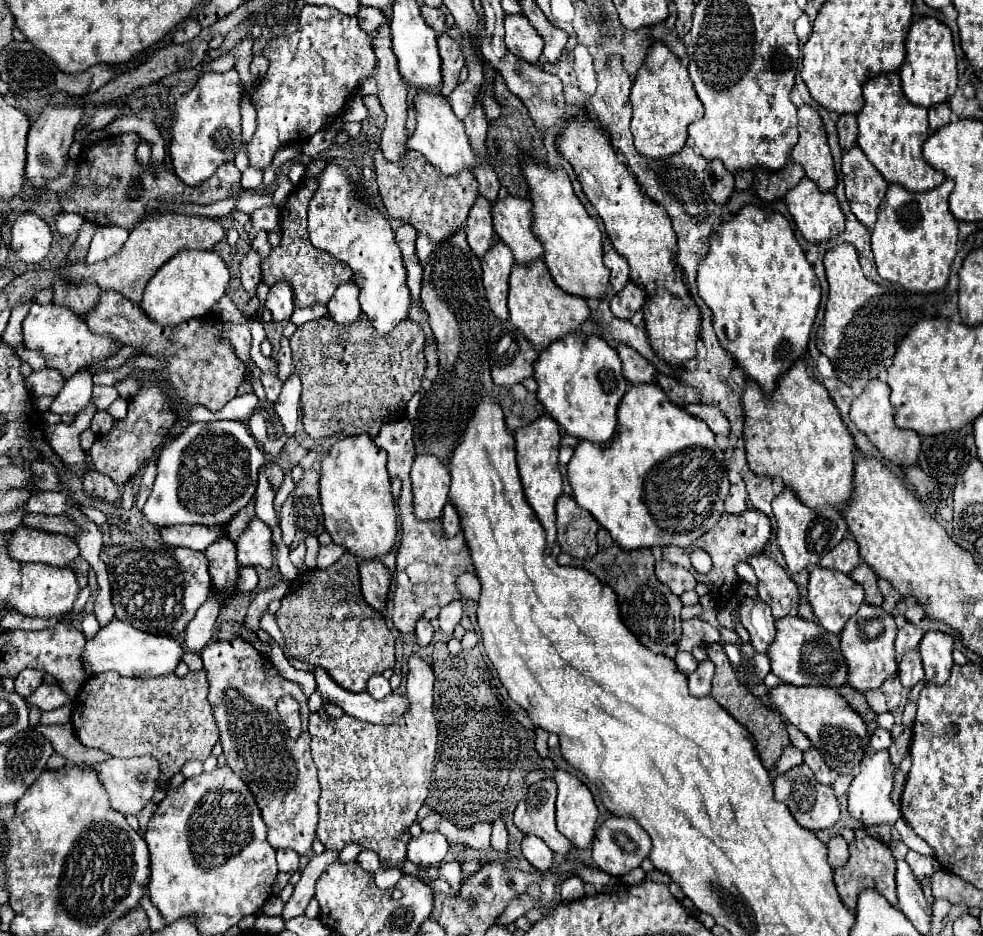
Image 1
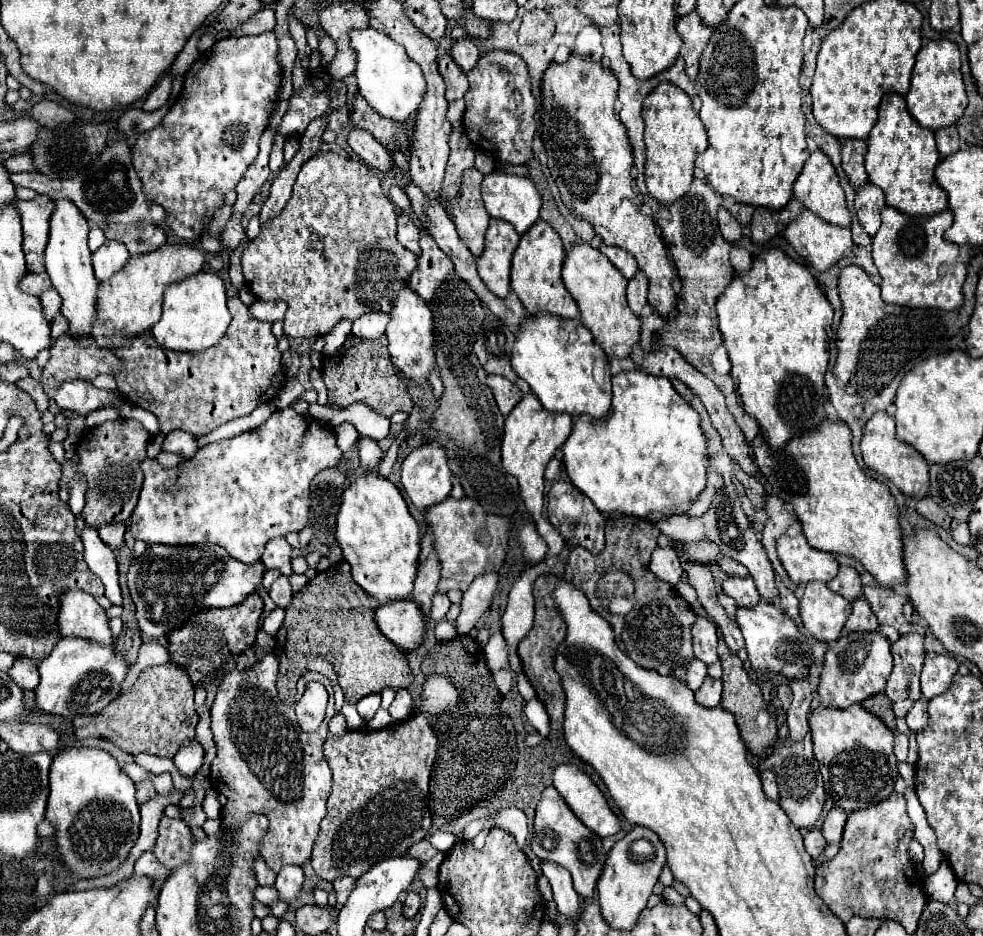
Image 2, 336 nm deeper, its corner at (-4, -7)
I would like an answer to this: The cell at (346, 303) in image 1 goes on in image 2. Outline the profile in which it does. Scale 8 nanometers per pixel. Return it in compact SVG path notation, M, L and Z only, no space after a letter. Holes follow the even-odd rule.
M369 312L363 314L353 322L353 336L363 338L363 340L373 340L385 334L389 322L389 314L383 312Z

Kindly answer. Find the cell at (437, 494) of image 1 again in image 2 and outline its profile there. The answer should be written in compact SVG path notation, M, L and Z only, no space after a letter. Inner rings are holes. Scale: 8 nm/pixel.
M425 442L411 450L401 464L401 482L411 502L425 510L443 502L451 492L451 470L439 442Z

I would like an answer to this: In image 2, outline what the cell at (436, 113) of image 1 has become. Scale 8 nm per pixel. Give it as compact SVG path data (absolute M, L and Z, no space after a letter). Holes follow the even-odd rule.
M367 28L351 30L351 48L357 54L355 76L361 96L385 118L399 122L413 118L425 94L425 78L421 74L421 68L407 56L403 46L399 46L379 30Z

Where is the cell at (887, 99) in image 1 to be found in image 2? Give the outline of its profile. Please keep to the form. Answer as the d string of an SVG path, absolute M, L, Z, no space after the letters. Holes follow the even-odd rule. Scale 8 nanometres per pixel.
M885 94L881 98L879 118L869 134L867 146L865 170L869 174L869 182L883 190L887 206L909 216L931 216L947 210L947 192L935 182L933 176L939 162L935 136L911 118L903 96Z

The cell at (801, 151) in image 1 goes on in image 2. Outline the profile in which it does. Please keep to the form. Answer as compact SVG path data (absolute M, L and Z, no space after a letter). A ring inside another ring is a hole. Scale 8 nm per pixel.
M813 152L809 156L809 160L805 162L803 166L803 172L799 174L795 186L793 186L793 198L803 202L803 206L807 210L811 210L813 214L817 214L819 218L823 218L825 222L829 224L835 224L835 226L843 226L843 228L849 228L851 226L851 216L849 216L849 208L845 204L845 194L843 194L843 188L839 184L839 178L837 178L837 172L835 168L831 166L831 160L821 152Z

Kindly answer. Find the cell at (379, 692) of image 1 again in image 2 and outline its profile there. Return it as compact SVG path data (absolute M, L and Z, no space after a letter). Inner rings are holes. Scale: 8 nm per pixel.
M371 694L371 696L363 698L363 700L359 700L359 702L355 704L355 708L357 708L359 716L361 716L365 722L369 722L369 720L375 716L375 712L379 710L379 704L381 704L381 696L379 696L379 694Z

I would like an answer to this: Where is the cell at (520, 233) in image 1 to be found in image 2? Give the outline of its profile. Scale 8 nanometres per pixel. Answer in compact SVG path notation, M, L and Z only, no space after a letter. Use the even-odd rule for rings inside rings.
M493 170L481 182L481 196L483 196L483 202L485 202L485 208L487 208L489 216L507 220L509 224L513 224L513 228L519 234L527 232L537 222L537 218L539 218L541 196L539 196L535 184L529 178L525 178L525 176L507 174L503 170Z

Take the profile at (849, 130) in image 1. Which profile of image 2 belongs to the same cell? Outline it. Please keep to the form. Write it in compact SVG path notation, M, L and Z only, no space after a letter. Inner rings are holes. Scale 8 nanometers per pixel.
M851 138L843 140L843 148L841 148L843 170L849 176L855 190L861 190L869 182L865 166L863 166L865 152L867 152L867 142L865 140L851 140Z

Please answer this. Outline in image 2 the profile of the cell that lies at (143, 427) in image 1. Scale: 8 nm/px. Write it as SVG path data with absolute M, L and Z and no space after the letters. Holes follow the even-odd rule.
M107 420L101 426L85 430L77 444L79 472L85 478L85 508L83 520L91 528L99 528L103 522L127 522L137 506L139 490L143 486L141 462L147 456L147 442L151 434L135 420Z

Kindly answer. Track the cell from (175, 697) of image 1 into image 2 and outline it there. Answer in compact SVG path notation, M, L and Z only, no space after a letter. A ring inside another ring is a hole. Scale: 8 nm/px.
M175 664L151 666L143 670L135 682L135 686L115 698L101 714L93 716L93 720L85 728L77 728L77 738L105 738L115 746L129 754L153 754L161 758L173 758L185 738L195 738L197 714L193 706L193 684L183 668Z

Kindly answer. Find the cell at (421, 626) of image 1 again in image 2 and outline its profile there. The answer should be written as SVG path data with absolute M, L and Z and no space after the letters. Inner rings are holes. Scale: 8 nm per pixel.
M435 592L429 618L431 618L431 620L435 620L435 622L443 620L443 618L445 618L445 614L447 614L447 610L449 610L449 606L451 606L451 602L449 602L447 594L439 594L439 592Z

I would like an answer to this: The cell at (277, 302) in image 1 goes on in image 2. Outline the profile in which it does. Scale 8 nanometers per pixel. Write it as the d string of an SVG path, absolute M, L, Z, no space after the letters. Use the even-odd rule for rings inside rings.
M255 300L251 306L249 306L249 312L255 320L267 320L267 322L277 322L277 320L283 320L285 318L285 302L281 300L275 300L275 302L261 302L261 300Z

